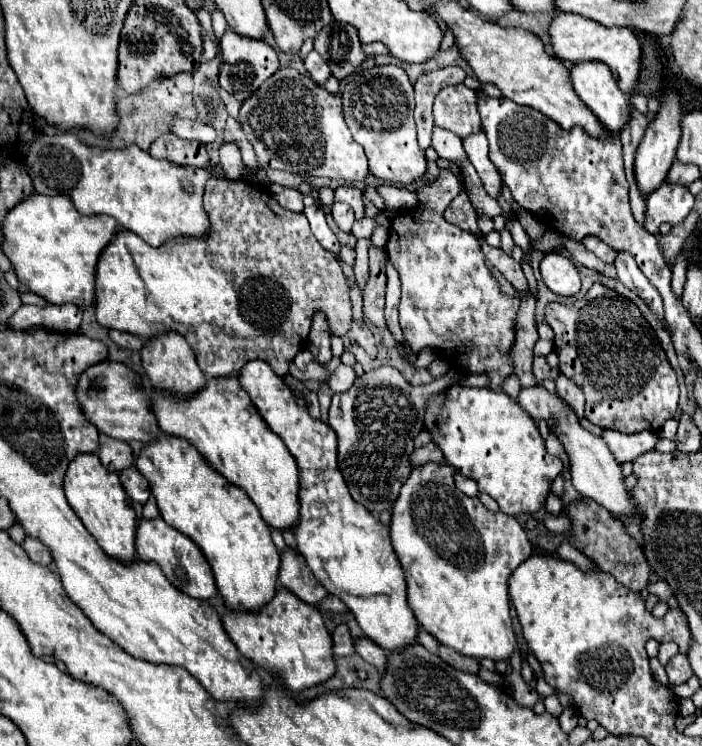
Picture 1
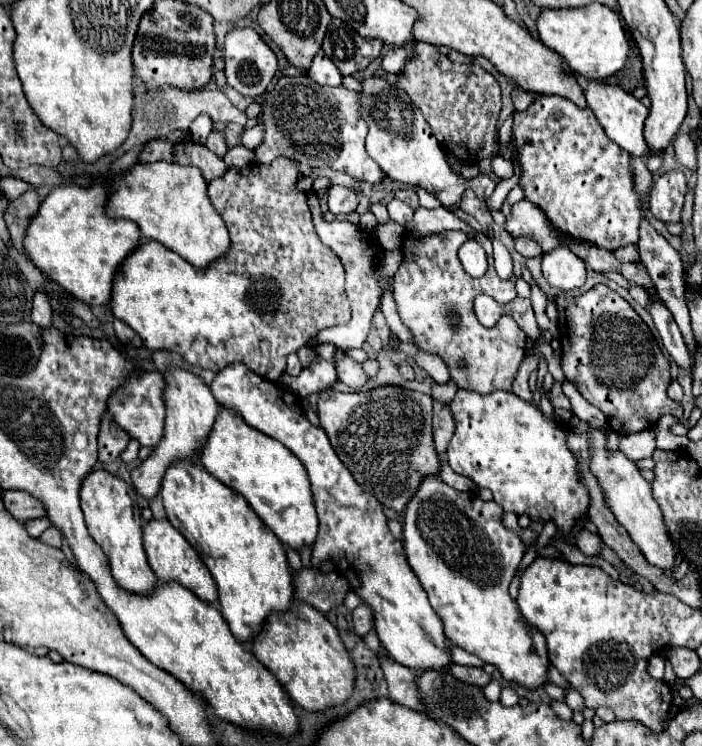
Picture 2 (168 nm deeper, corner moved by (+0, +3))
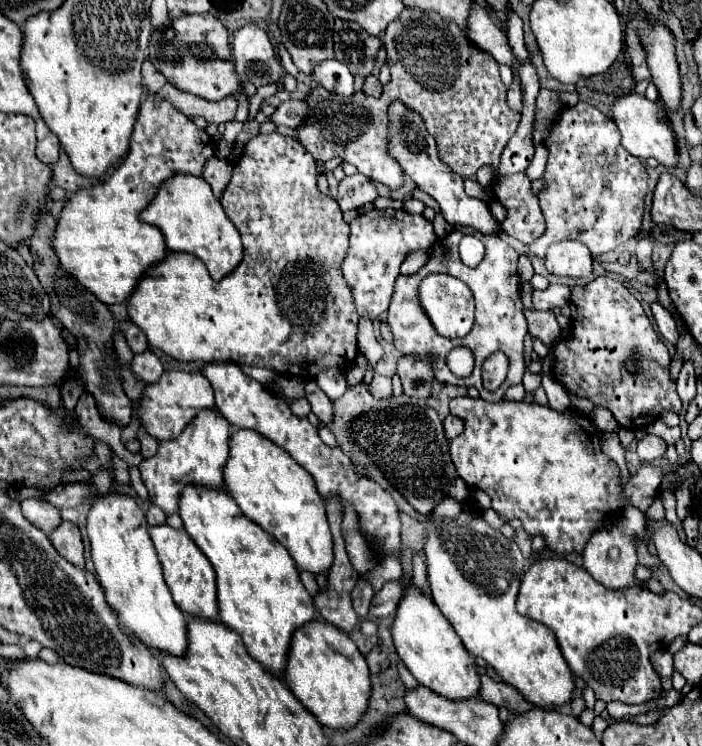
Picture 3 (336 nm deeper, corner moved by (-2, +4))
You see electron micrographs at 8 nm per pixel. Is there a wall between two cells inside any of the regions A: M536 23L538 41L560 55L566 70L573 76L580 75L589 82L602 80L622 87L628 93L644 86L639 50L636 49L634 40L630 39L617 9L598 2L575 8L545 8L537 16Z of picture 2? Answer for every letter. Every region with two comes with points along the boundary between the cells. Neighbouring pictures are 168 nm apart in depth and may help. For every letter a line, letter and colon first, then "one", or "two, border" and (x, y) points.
A: two, border (630, 39), (624, 65), (602, 80)

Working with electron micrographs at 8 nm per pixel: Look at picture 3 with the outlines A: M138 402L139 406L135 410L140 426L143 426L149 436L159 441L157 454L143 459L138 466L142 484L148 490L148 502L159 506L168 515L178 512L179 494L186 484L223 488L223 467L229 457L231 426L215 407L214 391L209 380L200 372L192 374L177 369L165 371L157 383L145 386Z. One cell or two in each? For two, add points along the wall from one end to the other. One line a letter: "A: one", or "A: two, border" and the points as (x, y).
A: two, border (214, 407), (203, 407), (173, 439), (161, 440), (159, 442)

